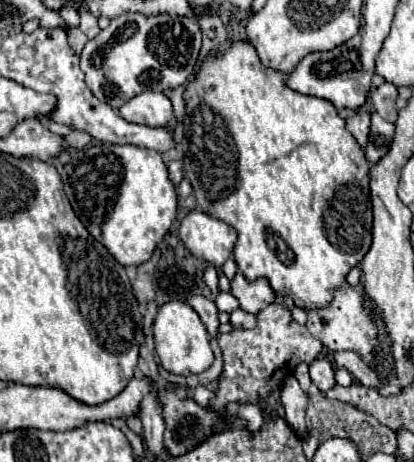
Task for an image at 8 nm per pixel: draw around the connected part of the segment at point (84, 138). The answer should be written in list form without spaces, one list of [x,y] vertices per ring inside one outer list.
[[[72,131],[72,133],[64,135],[66,147],[72,147],[72,149],[84,149],[90,141],[92,141],[92,137],[88,133],[82,133],[82,131]]]

